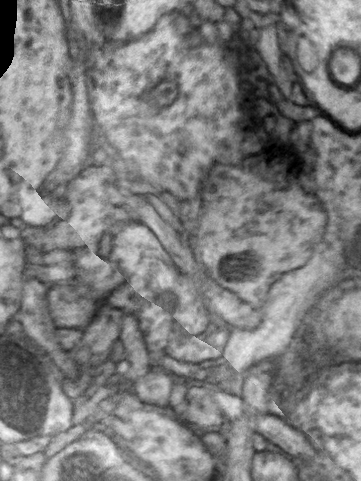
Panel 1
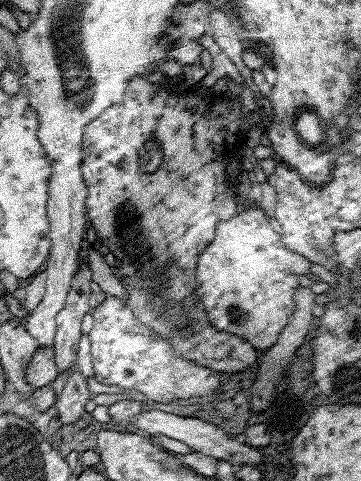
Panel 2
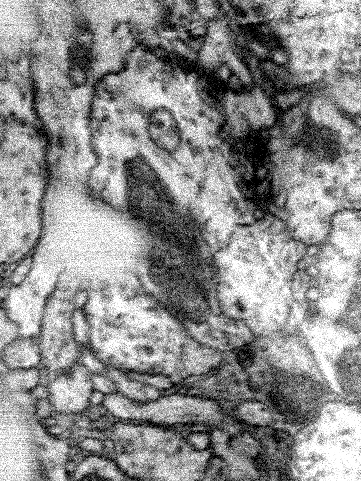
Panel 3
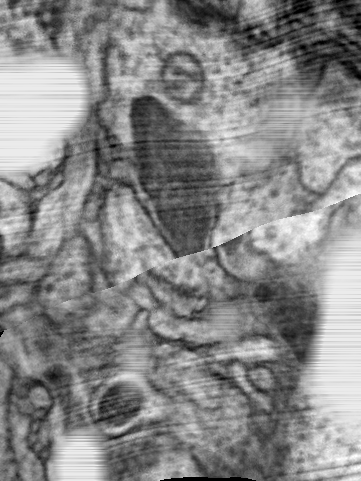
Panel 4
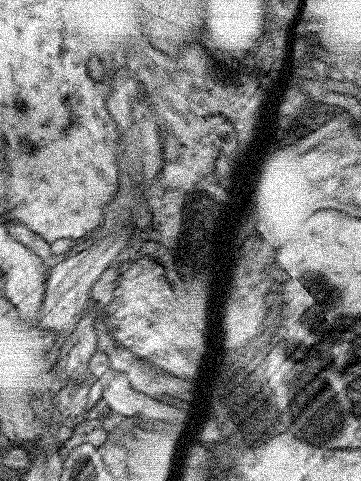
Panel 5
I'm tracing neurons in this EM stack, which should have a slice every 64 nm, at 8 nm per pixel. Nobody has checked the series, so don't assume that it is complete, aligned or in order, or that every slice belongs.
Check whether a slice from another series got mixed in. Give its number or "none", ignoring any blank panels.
none

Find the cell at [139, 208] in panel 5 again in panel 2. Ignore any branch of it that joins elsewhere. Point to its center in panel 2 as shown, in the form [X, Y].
[102, 274]

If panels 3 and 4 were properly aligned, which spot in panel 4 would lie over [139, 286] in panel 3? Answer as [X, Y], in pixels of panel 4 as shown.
[149, 222]

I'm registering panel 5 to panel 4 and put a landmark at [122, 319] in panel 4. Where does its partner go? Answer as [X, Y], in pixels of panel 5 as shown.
[83, 390]

